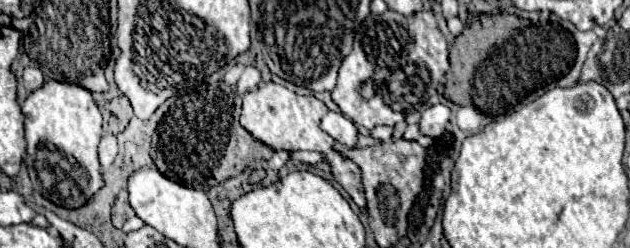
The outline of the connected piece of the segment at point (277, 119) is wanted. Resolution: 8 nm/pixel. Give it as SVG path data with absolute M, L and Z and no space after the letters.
M263 82L261 88L255 88L243 96L243 106L241 106L241 126L259 142L273 150L315 150L323 154L323 160L329 164L331 174L335 182L341 184L341 188L353 198L353 202L359 208L365 208L365 194L363 194L363 184L361 184L361 170L359 166L345 158L339 150L335 150L335 140L321 130L321 118L327 114L327 106L317 100L315 96L299 96L285 86L279 86L275 82Z

